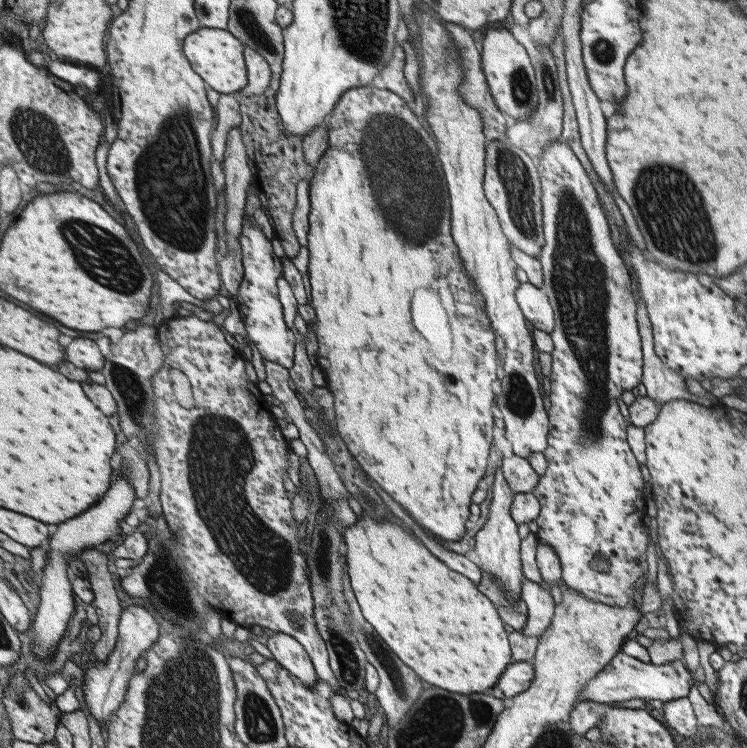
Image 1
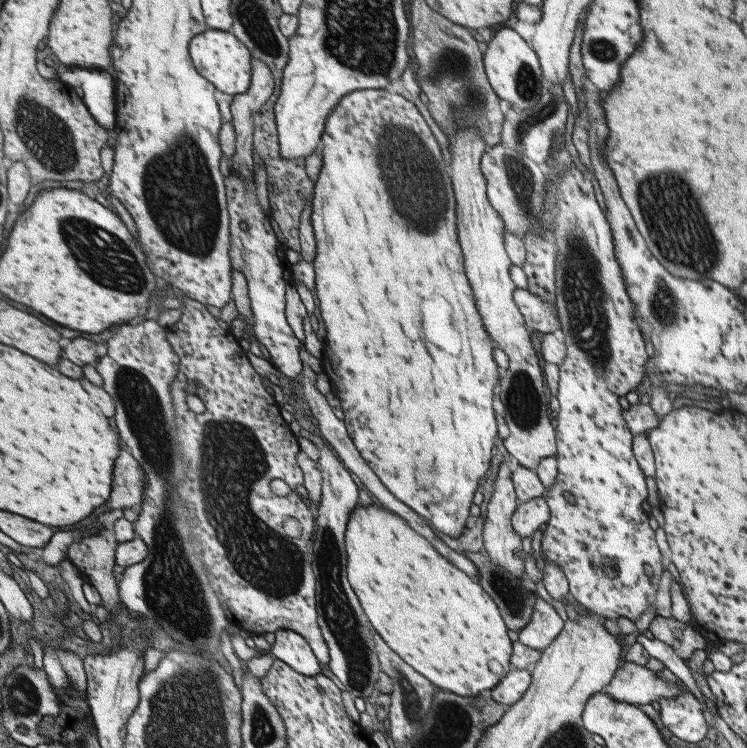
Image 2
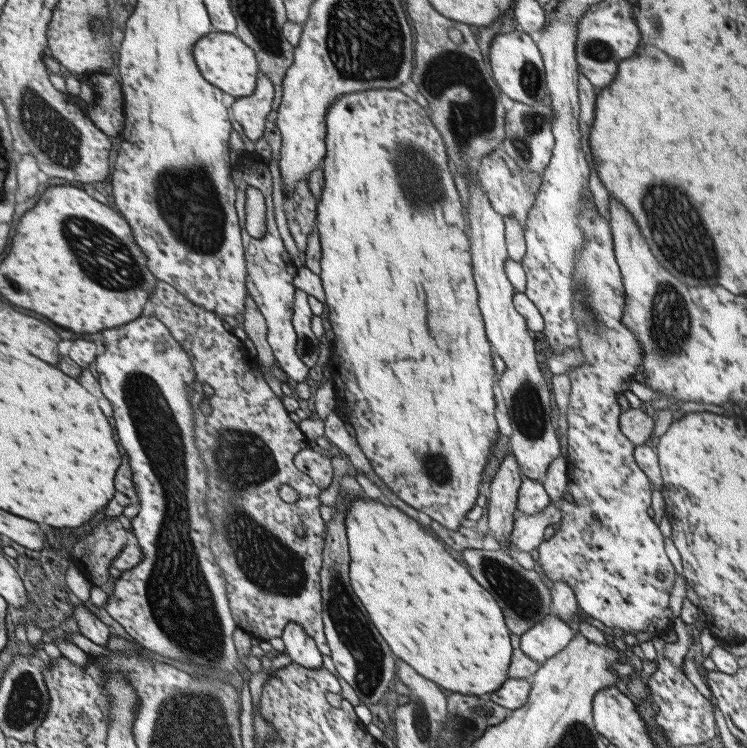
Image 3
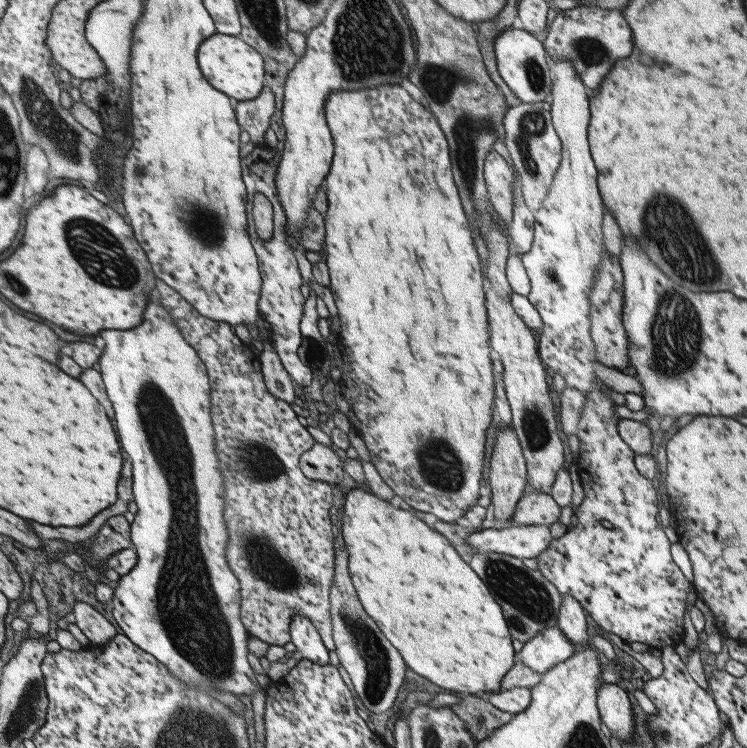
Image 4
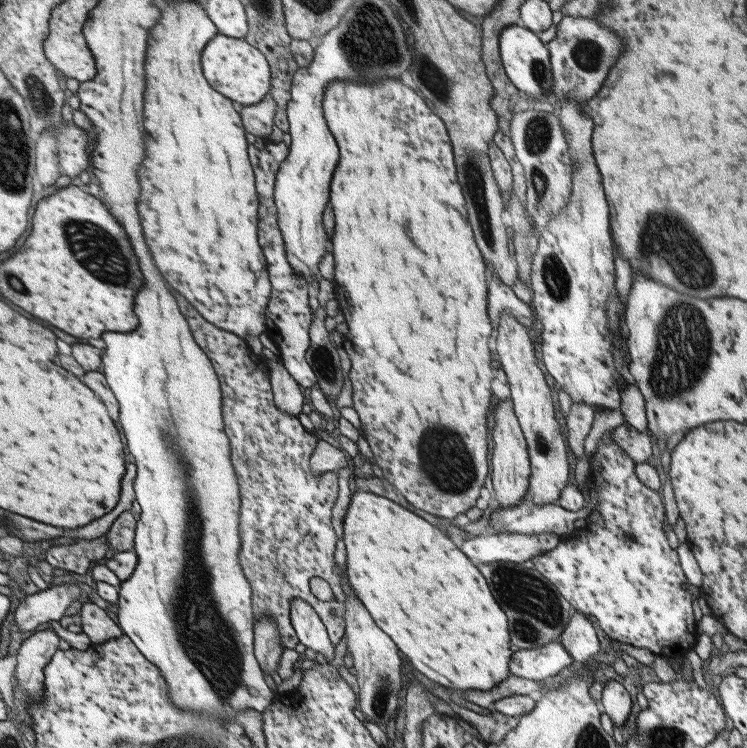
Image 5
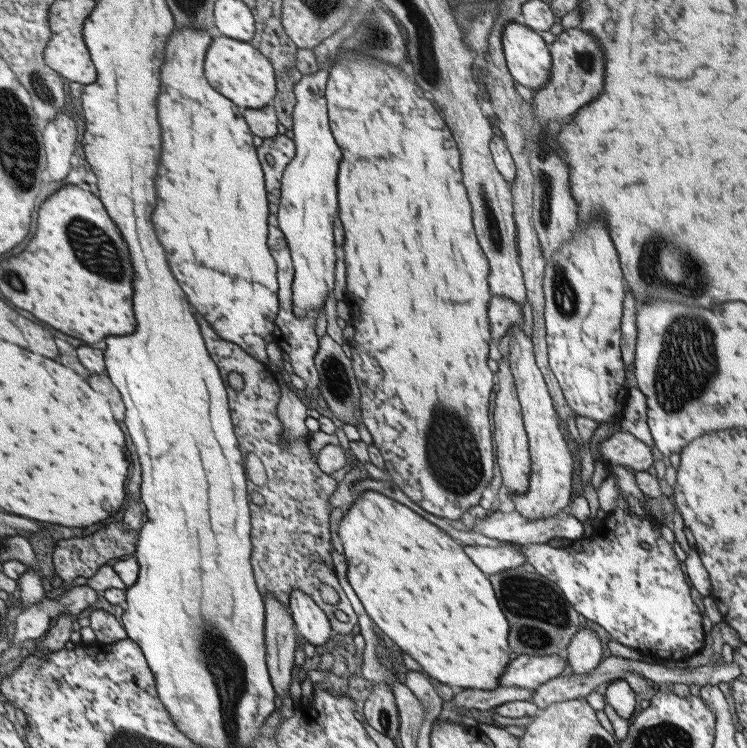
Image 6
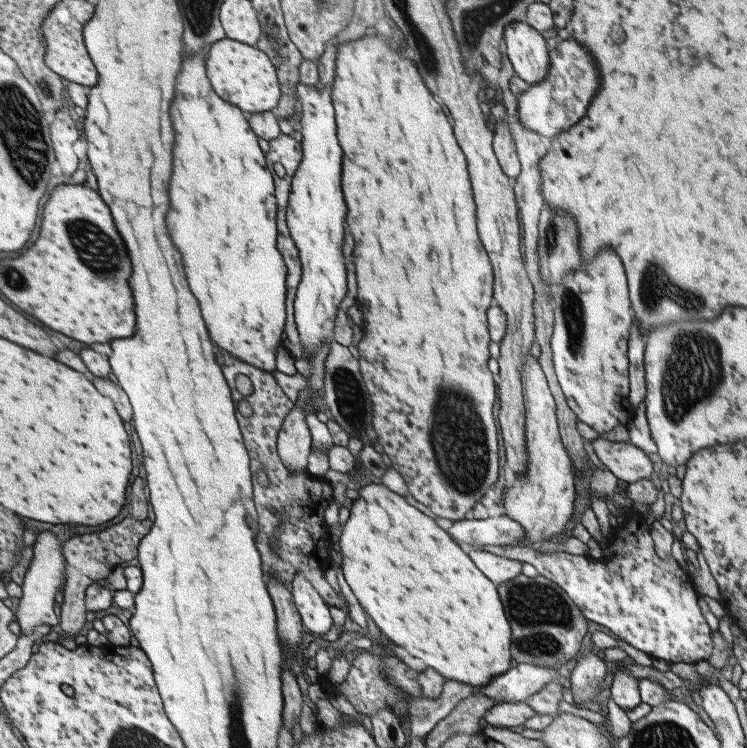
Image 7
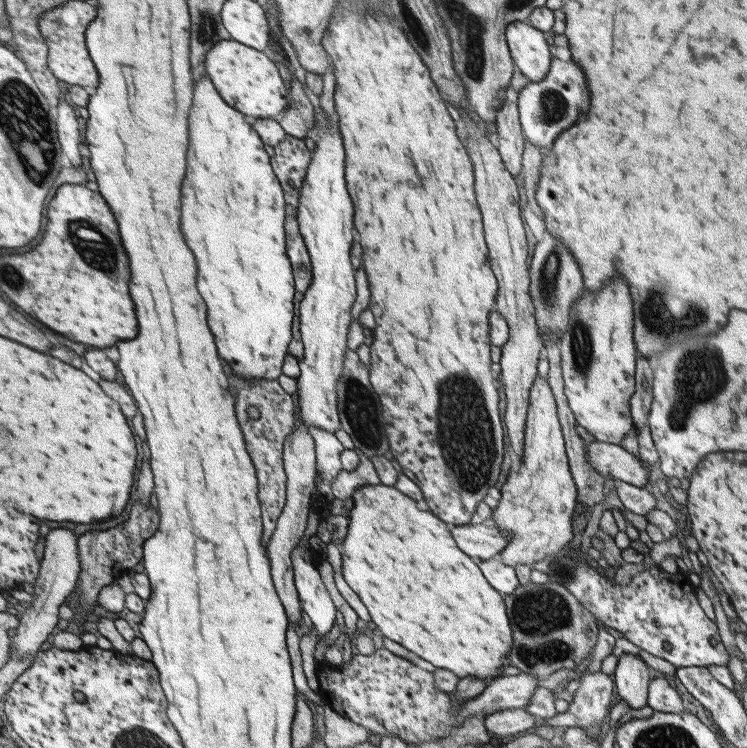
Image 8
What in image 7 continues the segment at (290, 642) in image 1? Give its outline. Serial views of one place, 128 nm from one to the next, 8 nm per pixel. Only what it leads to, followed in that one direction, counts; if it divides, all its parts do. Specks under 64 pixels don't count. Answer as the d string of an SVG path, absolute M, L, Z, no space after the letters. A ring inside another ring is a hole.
M297 574L291 583L293 600L299 608L304 625L314 636L327 634L333 628L329 604L303 574Z

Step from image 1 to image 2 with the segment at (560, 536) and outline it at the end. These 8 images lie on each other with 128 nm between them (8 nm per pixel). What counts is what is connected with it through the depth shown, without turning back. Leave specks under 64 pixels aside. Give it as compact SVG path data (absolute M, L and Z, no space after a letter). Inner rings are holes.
M567 167L553 186L561 188L555 200L553 234L558 247L555 261L555 307L565 345L565 358L558 365L556 389L559 411L553 419L554 430L559 430L559 446L554 454L557 475L553 485L545 488L542 496L549 508L549 519L541 536L544 560L559 565L568 584L569 594L583 608L611 620L623 616L632 622L643 611L655 608L655 593L661 577L661 556L653 540L647 516L641 502L647 498L645 476L636 458L631 456L631 432L621 418L617 398L635 391L645 374L647 354L643 338L633 322L633 302L625 290L617 256L613 256L611 234L603 210L595 202L591 182L577 168Z

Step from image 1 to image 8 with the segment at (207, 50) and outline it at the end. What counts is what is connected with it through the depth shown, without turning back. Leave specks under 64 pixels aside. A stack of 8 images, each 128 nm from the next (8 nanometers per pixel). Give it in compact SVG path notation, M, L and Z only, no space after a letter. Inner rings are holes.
M235 39L218 42L207 55L206 72L215 83L215 88L224 99L237 110L243 111L248 117L254 120L258 118L273 118L281 110L286 111L292 101L290 90L286 88L286 80L281 74L277 63L265 52L251 48Z

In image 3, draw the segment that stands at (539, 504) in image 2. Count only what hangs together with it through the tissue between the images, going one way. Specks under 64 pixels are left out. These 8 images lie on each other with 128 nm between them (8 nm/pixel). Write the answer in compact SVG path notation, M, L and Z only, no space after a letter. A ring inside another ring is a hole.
M550 501L539 513L517 513L514 517L513 532L510 534L510 552L529 552L543 541L543 530L549 524L561 519L558 504Z

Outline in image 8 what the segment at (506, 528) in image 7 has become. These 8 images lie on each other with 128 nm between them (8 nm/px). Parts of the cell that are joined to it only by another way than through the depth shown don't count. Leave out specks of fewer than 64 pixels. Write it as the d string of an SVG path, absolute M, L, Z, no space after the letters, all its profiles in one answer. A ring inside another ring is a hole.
M491 522L454 526L451 534L455 534L459 550L463 550L463 554L473 554L475 559L496 558L507 544L507 531L497 529Z

